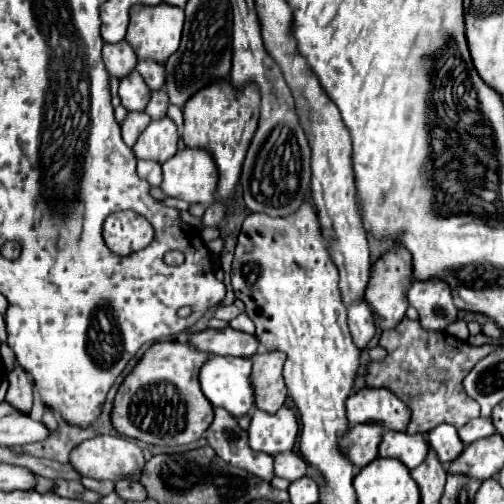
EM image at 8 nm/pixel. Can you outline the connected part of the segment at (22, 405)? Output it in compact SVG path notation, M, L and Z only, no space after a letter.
M16 366L8 374L8 380L10 380L10 388L6 394L6 402L16 406L18 410L24 410L24 414L28 414L34 402L34 382L20 366Z

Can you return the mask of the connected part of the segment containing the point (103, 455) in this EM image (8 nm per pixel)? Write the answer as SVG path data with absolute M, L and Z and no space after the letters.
M96 436L92 440L82 442L70 452L70 464L74 470L78 470L82 476L96 478L96 480L112 480L118 482L120 478L134 478L142 466L144 466L144 454L142 448L122 436Z

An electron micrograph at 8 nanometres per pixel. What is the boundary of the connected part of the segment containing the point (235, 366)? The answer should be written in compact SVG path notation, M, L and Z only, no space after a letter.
M210 356L198 374L200 388L212 406L222 406L240 418L254 406L250 370L248 358Z

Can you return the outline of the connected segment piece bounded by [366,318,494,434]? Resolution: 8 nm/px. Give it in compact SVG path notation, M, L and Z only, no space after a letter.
M404 318L394 330L384 330L378 344L386 350L386 358L368 364L366 386L388 388L410 408L408 434L428 434L442 422L460 428L480 414L480 404L466 396L462 380L494 346L472 346L446 332L424 330L418 320L410 318Z

